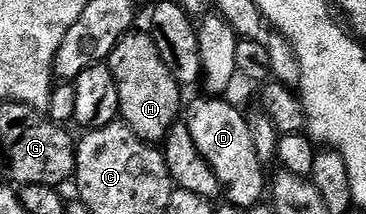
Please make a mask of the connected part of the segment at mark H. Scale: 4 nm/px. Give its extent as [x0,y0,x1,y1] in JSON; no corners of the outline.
[107,31,183,145]

